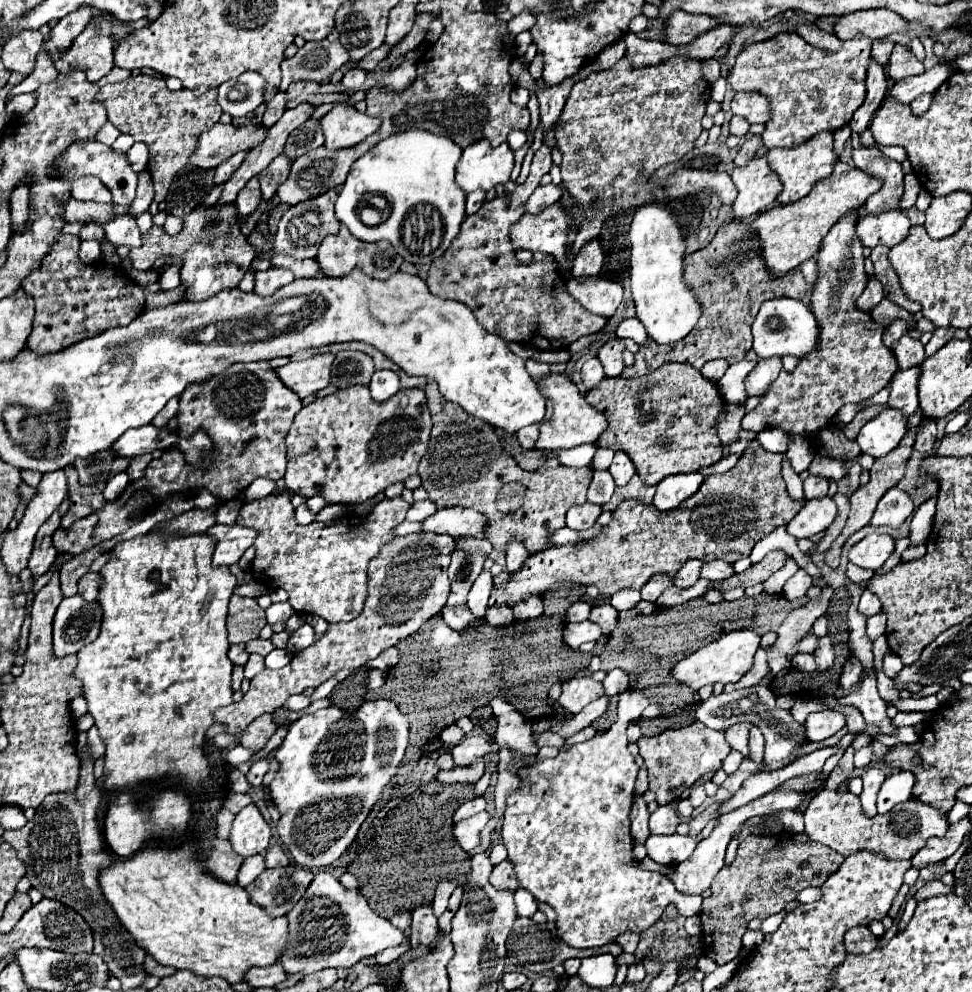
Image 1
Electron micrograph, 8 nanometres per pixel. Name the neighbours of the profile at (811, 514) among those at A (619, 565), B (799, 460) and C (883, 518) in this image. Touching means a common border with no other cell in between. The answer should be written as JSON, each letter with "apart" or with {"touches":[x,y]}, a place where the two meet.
{"A":{"touches":[796,513]},"B":"apart","C":"apart"}

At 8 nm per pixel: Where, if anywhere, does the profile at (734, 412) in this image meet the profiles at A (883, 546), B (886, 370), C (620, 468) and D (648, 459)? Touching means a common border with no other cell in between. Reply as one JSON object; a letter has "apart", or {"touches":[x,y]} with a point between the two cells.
{"A":"apart","B":{"touches":[741,420]},"C":"apart","D":{"touches":[716,427]}}

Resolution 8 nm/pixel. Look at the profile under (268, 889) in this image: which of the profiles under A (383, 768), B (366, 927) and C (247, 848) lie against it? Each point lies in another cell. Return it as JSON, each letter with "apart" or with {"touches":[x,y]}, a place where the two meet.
{"A":{"touches":[302,866]},"B":{"touches":[303,894]},"C":"apart"}

